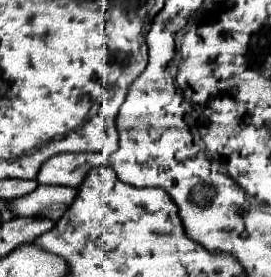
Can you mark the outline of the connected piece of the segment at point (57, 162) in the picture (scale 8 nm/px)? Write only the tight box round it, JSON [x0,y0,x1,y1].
[37,153,107,187]

